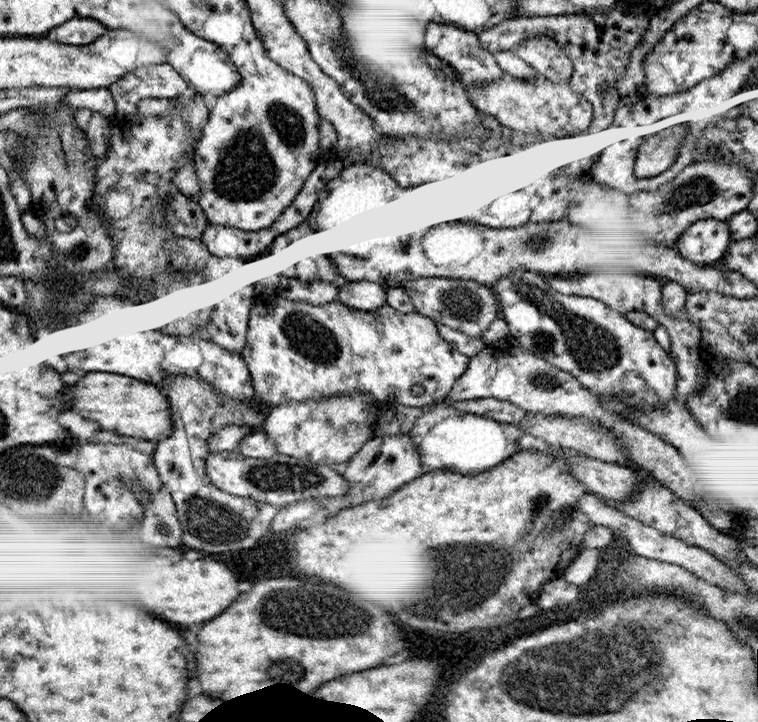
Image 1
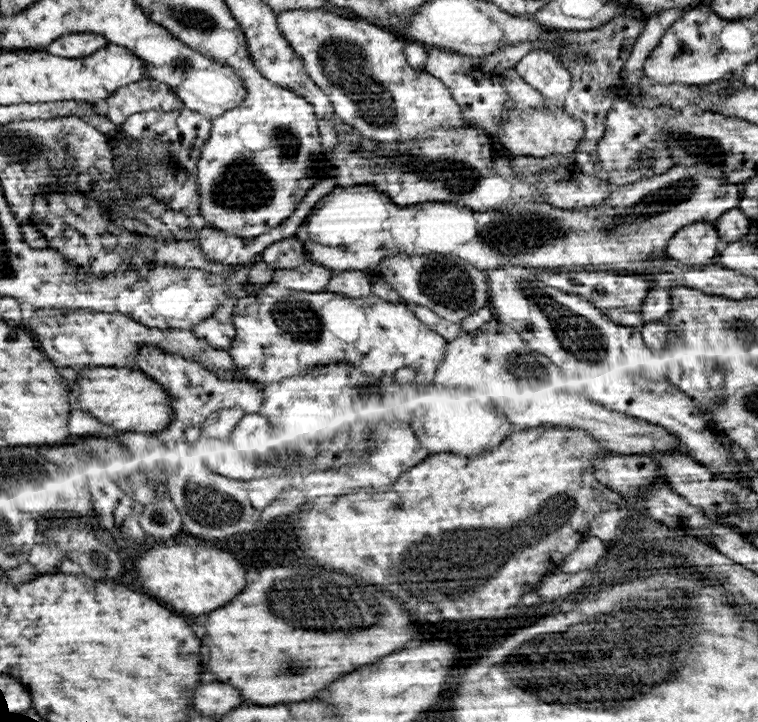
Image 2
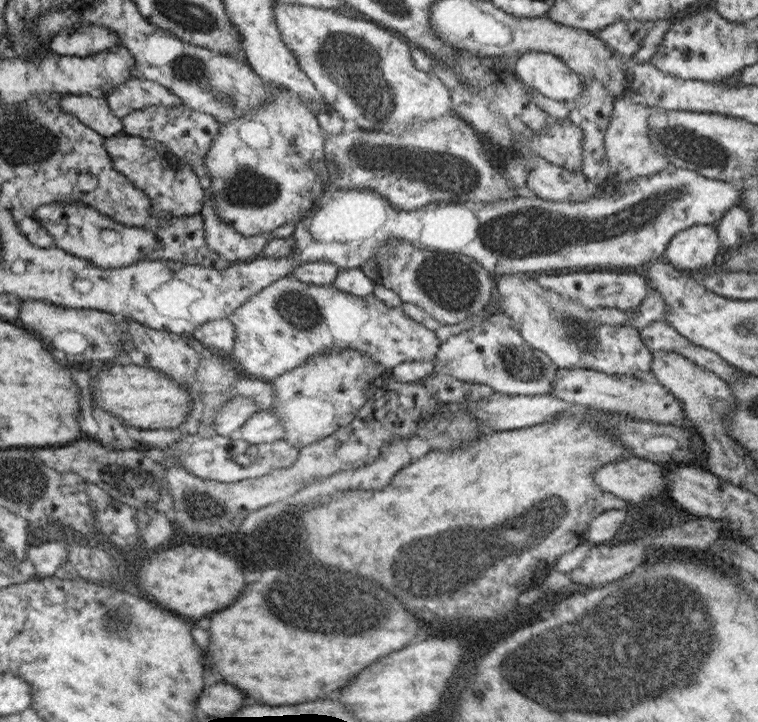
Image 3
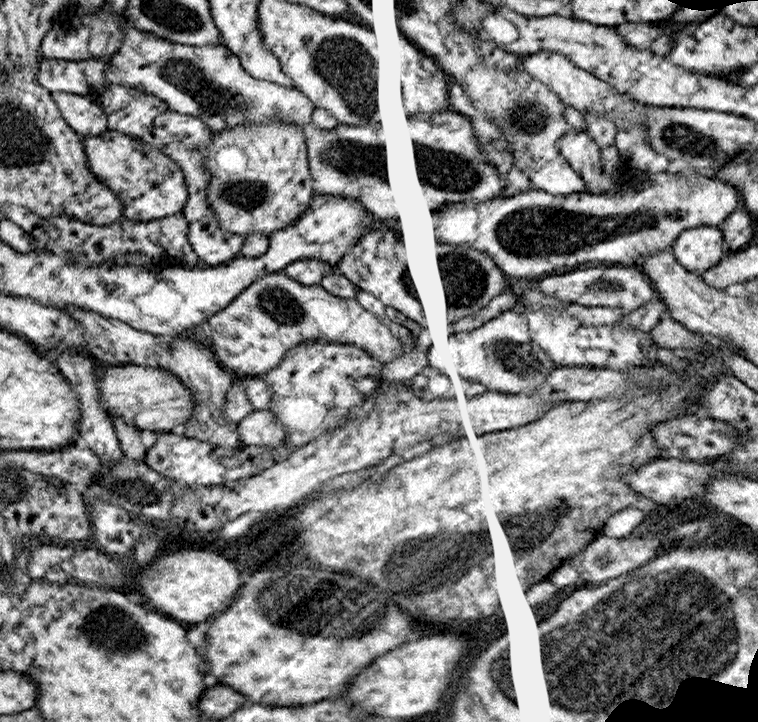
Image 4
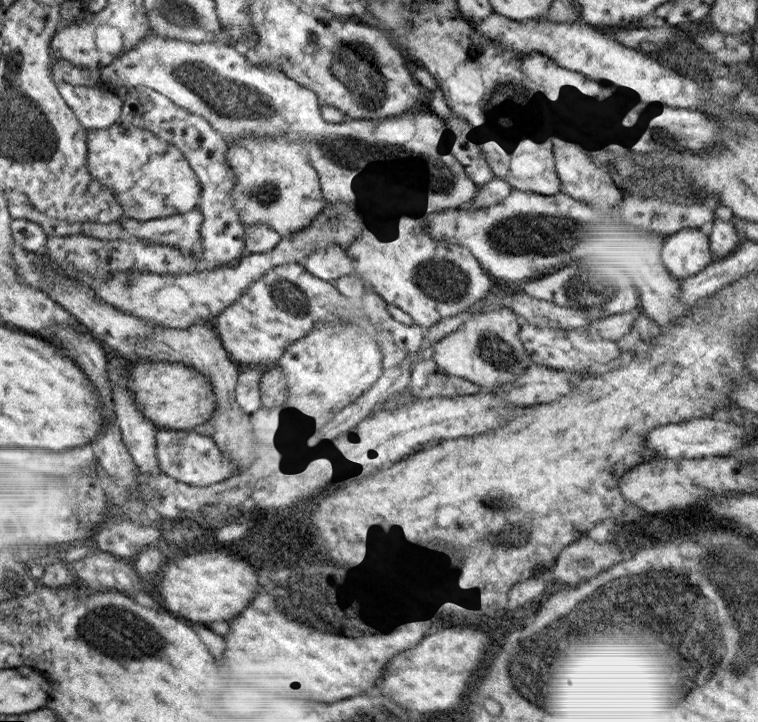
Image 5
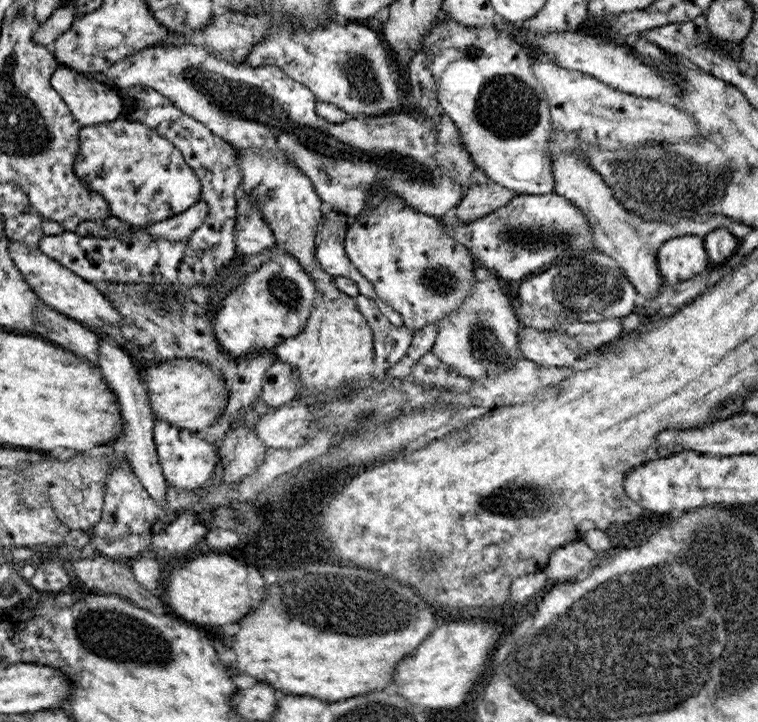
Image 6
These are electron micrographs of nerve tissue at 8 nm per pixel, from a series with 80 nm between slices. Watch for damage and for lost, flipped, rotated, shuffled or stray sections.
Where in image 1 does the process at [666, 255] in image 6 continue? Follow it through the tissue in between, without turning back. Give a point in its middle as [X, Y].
[706, 243]

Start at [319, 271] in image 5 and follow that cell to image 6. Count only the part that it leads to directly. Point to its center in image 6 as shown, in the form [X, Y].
[331, 255]

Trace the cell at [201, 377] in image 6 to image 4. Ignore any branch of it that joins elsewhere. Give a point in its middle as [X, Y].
[150, 399]

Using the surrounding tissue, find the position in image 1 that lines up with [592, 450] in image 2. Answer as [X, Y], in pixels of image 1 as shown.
[591, 462]

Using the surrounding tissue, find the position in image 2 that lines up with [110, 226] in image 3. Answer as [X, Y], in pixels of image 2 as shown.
[105, 227]

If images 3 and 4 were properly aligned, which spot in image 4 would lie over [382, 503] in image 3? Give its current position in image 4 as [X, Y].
[379, 503]

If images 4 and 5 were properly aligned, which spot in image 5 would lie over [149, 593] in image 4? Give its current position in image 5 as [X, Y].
[156, 592]

